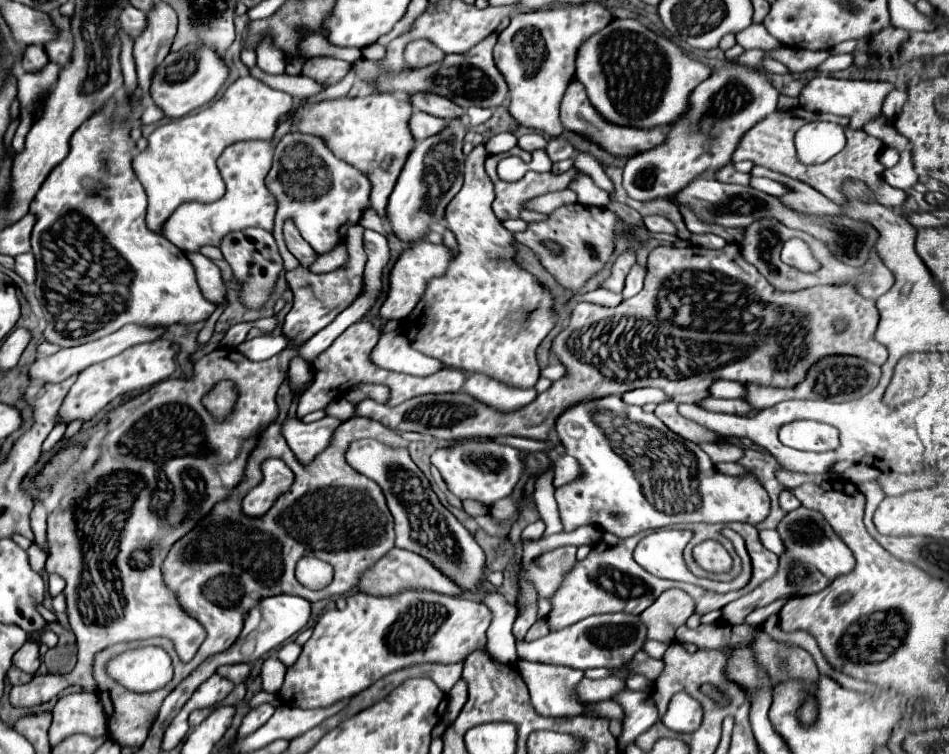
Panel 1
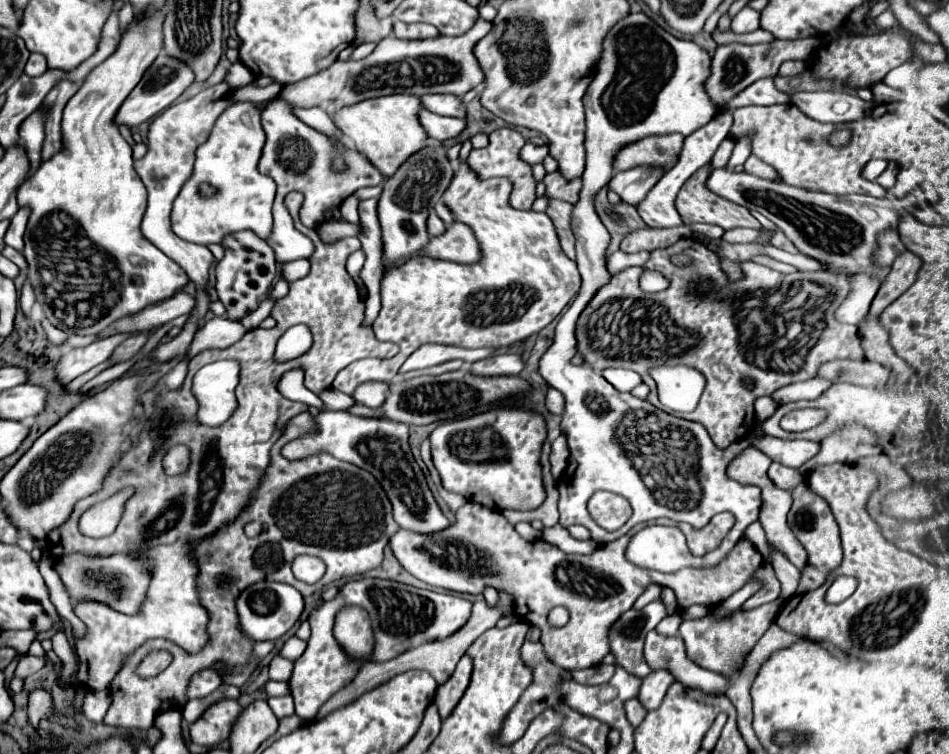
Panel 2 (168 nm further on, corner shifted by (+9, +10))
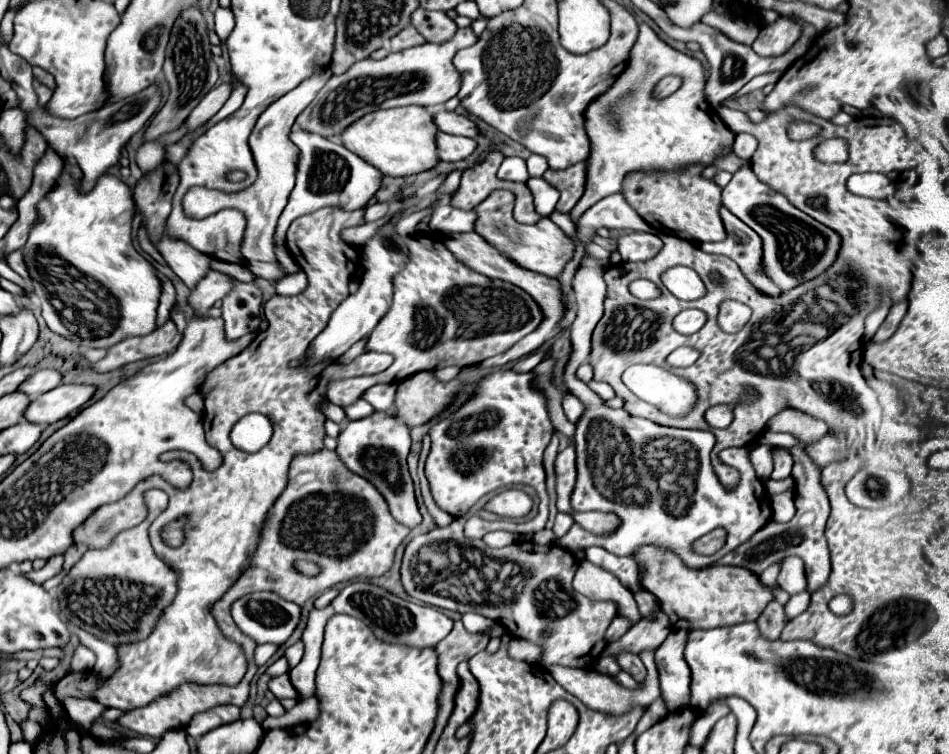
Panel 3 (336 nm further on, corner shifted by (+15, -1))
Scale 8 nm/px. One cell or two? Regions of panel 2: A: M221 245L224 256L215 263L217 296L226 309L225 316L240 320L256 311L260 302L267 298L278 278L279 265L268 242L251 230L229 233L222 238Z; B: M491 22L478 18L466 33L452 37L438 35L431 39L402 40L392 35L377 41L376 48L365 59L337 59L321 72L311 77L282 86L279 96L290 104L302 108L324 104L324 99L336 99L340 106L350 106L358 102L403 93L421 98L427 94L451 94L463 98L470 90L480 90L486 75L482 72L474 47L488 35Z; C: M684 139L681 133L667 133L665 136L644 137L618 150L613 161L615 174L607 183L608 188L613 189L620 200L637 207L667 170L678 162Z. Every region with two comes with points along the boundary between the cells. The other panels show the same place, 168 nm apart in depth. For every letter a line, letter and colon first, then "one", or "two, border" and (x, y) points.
A: one
B: one
C: two, border (666, 170), (662, 167), (640, 164), (615, 172)

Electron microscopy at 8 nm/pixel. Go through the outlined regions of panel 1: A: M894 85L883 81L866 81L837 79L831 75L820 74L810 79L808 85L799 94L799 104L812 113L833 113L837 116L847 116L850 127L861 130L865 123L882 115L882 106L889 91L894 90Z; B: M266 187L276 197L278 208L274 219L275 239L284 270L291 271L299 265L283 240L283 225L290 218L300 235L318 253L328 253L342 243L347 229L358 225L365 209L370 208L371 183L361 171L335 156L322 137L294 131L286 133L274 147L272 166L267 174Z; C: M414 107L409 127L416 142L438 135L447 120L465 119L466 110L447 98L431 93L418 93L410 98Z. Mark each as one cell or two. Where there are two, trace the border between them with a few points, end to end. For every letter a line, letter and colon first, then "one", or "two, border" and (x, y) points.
A: one
B: one
C: two, border (414, 110), (422, 110), (446, 120)

